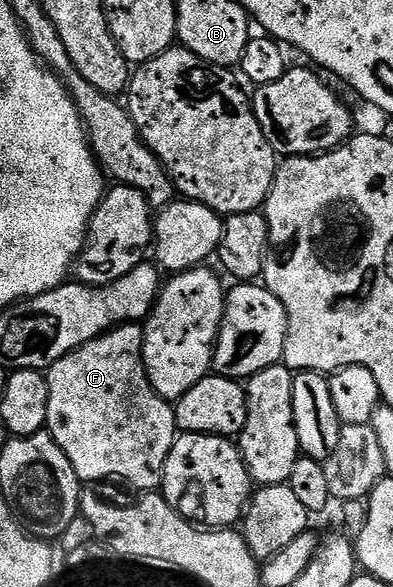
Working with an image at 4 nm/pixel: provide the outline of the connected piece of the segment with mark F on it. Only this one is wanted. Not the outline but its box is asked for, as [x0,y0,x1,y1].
[46,322,178,493]

